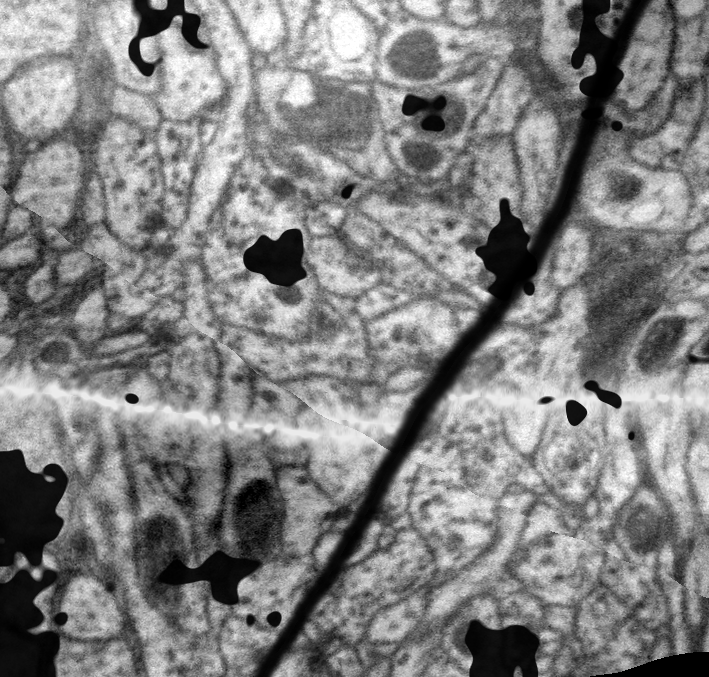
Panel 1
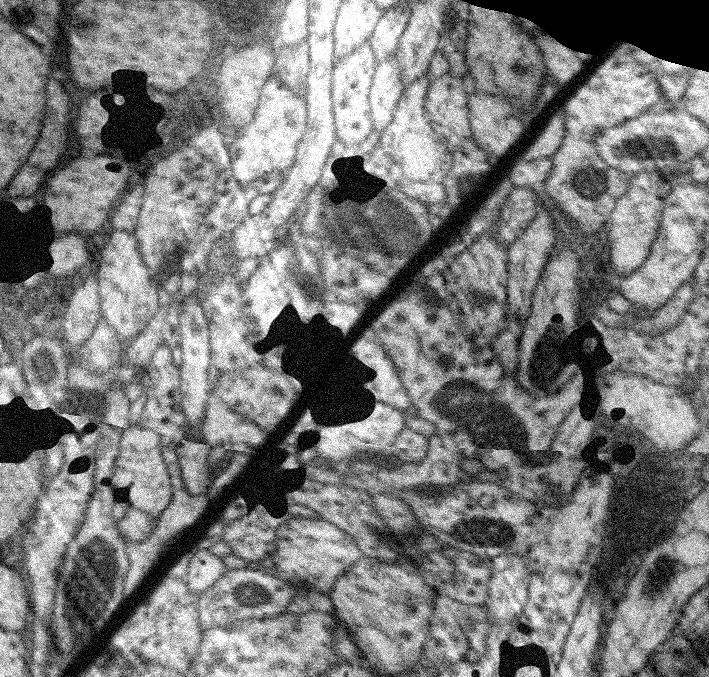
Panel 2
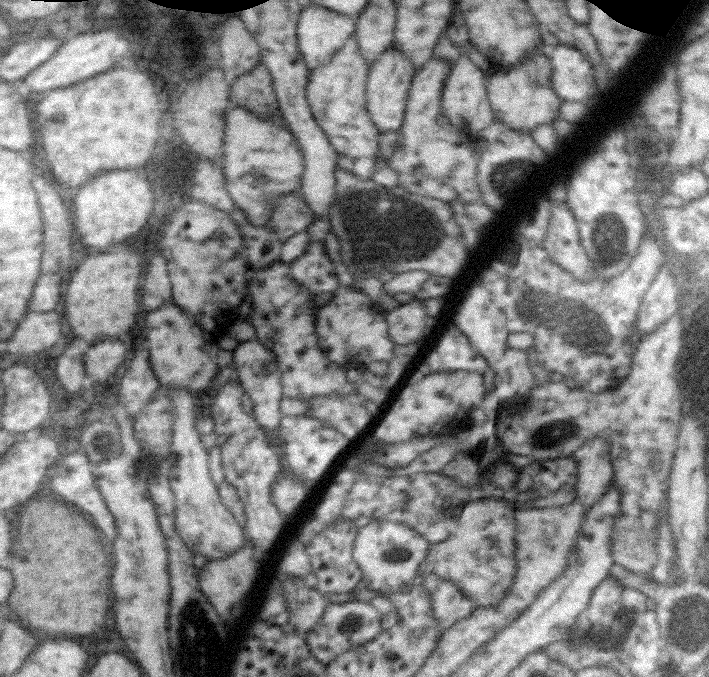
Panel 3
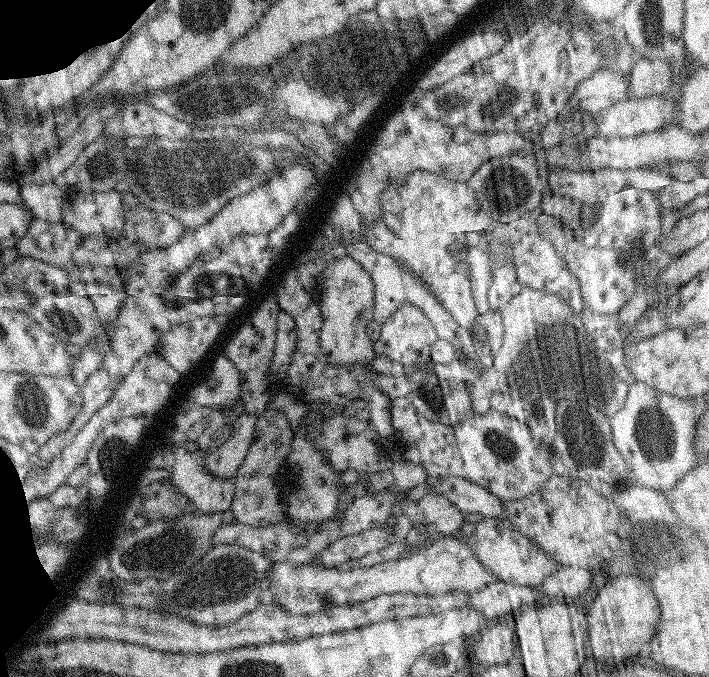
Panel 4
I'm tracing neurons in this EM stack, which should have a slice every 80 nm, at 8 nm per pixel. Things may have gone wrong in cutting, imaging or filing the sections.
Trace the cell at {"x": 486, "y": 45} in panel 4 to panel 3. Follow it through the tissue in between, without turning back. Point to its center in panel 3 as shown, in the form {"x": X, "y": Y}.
{"x": 580, "y": 330}

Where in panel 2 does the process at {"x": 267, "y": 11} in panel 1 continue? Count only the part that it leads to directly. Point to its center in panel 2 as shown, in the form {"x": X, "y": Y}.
{"x": 351, "y": 81}

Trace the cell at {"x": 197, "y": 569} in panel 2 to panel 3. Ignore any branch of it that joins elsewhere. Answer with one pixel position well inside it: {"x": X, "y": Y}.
{"x": 305, "y": 606}

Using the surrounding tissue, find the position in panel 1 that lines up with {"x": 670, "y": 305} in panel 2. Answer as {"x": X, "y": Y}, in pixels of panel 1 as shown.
{"x": 659, "y": 87}

